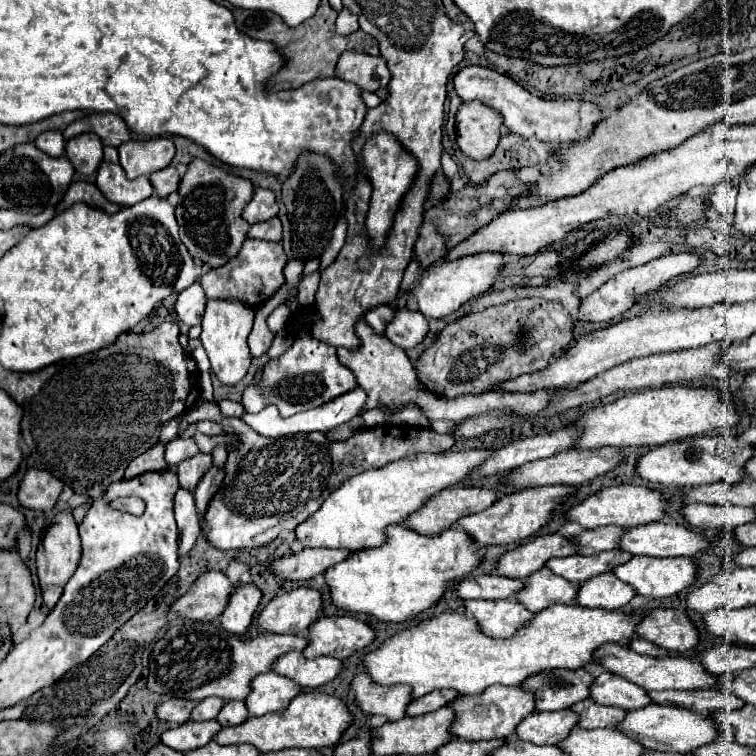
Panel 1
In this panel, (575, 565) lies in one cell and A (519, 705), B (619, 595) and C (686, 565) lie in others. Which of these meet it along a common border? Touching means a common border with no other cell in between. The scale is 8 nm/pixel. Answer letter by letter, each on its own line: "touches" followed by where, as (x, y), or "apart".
A: apart
B: touches (595, 575)
C: touches (622, 563)

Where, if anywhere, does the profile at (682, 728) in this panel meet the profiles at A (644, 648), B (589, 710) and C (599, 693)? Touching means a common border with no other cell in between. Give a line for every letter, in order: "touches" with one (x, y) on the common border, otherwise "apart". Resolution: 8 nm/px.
A: apart
B: touches (621, 720)
C: touches (639, 708)

